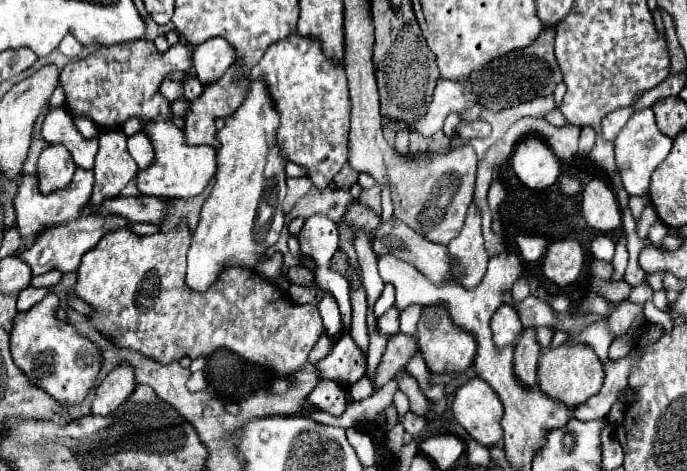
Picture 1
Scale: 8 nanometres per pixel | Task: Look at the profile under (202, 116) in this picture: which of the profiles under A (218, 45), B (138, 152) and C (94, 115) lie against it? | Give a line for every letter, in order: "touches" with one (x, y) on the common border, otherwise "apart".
A: touches (220, 78)
B: apart
C: touches (196, 144)

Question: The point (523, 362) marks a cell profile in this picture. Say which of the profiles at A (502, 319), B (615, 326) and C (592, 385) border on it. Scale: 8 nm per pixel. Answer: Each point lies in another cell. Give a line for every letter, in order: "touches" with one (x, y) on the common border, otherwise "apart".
A: touches (517, 335)
B: apart
C: touches (536, 367)

